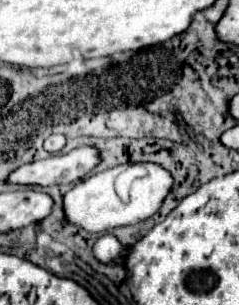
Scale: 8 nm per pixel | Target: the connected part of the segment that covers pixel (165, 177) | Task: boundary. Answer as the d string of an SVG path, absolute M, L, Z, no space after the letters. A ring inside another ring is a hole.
M147 163L147 171L149 171L147 177L141 177L141 185L133 189L131 201L123 203L115 193L115 179L121 171L123 171L123 165L117 165L113 169L95 173L91 177L79 181L63 199L63 209L65 209L67 221L73 225L79 225L91 233L105 233L105 231L111 231L115 227L135 225L139 221L153 217L173 187L171 173L157 163Z

